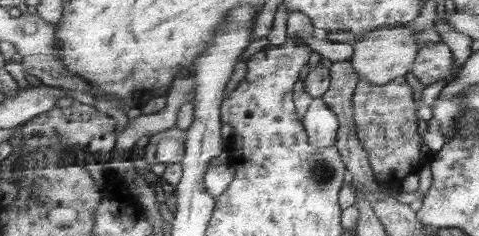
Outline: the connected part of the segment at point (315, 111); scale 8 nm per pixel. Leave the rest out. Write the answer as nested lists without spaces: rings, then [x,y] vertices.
[[[322,98],[313,99],[303,119],[308,141],[317,147],[336,145],[341,126],[339,117]]]

